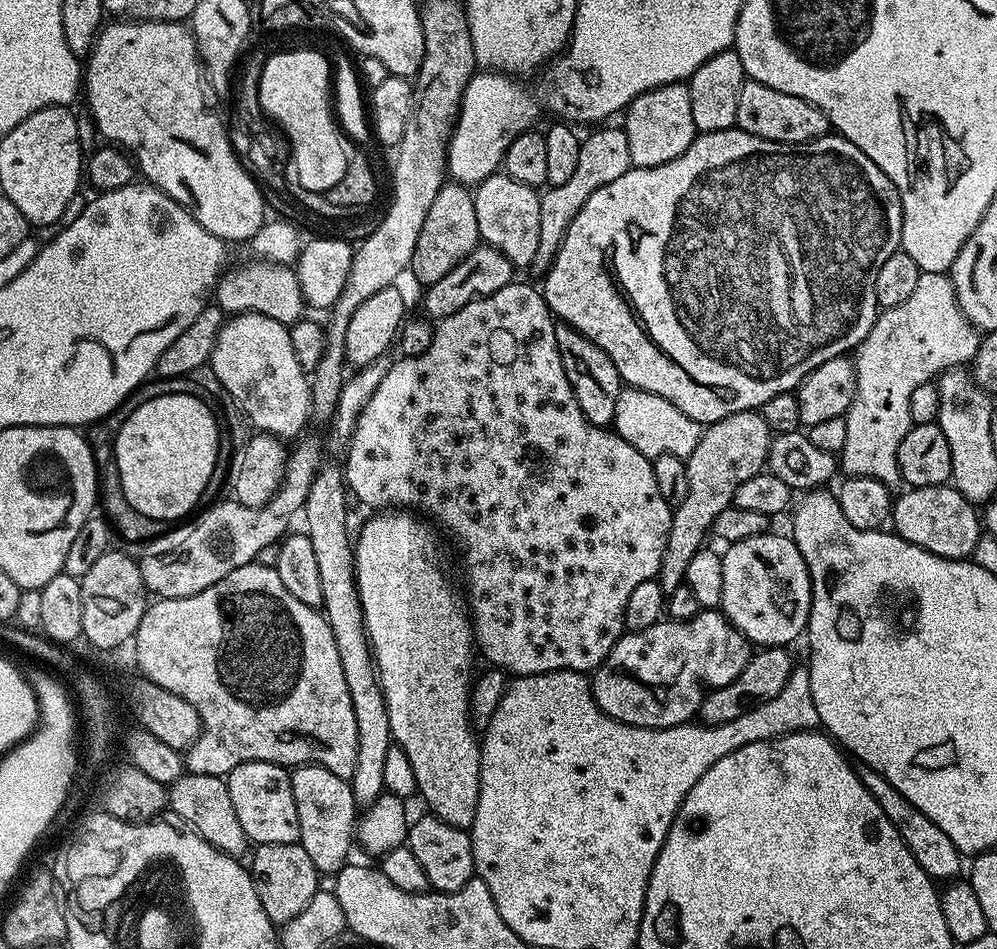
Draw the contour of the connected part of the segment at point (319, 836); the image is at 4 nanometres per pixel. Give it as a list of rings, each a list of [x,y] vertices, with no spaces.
[[[301,764],[290,772],[294,790],[294,806],[298,806],[300,845],[310,854],[317,872],[335,874],[349,863],[348,851],[354,848],[357,835],[358,807],[349,781],[330,774],[321,764]]]

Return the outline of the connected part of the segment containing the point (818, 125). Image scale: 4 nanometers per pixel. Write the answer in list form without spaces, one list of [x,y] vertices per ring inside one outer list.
[[[745,79],[742,90],[738,94],[738,114],[735,127],[746,134],[754,134],[758,138],[766,138],[779,144],[808,144],[829,135],[830,125],[826,114],[818,110],[810,102],[802,98],[794,98],[794,94],[782,94],[782,90],[770,90],[770,86],[762,86],[762,82]]]

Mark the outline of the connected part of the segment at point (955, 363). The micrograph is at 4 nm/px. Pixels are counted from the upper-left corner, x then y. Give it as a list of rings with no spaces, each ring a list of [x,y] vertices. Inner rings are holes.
[[[921,272],[914,294],[902,306],[883,309],[870,334],[854,350],[856,393],[844,417],[843,475],[873,476],[883,484],[899,485],[898,446],[913,425],[910,397],[918,386],[933,383],[947,368],[971,365],[981,339],[981,333],[960,309],[948,272]]]

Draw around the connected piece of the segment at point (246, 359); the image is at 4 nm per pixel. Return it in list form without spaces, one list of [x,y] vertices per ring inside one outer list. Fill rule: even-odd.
[[[242,312],[225,319],[222,330],[218,334],[218,342],[214,342],[214,350],[210,361],[210,369],[220,379],[223,391],[234,397],[252,420],[253,429],[269,436],[277,437],[285,442],[291,436],[299,437],[308,420],[312,416],[312,395],[310,394],[309,377],[302,370],[298,358],[294,355],[294,345],[290,342],[289,325],[274,322],[274,318],[266,318],[262,314]]]

